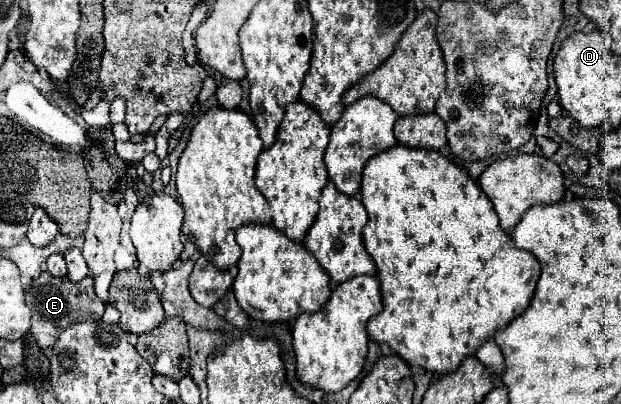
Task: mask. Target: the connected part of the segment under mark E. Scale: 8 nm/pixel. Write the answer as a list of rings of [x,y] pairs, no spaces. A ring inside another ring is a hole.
[[[42,273],[32,281],[32,285],[26,289],[26,303],[32,311],[32,335],[38,343],[38,347],[48,349],[56,341],[56,333],[60,329],[66,329],[66,325],[84,321],[84,319],[94,319],[100,321],[104,315],[104,303],[96,297],[94,293],[94,281],[92,275],[84,277],[82,283],[72,283],[68,277],[50,277],[50,273]]]

